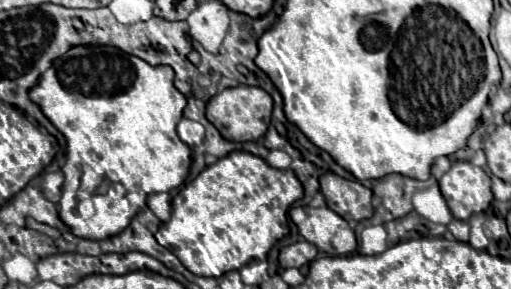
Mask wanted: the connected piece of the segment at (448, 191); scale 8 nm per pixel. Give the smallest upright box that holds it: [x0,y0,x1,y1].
[439,162,493,220]

